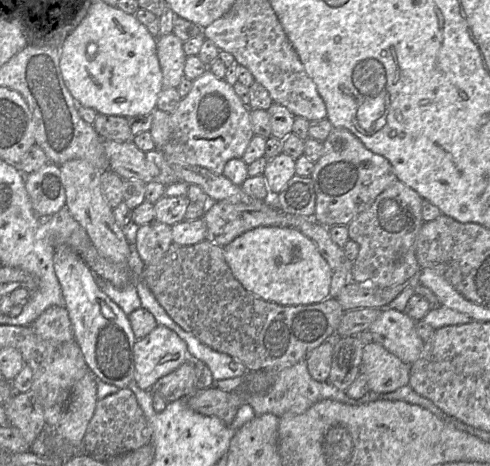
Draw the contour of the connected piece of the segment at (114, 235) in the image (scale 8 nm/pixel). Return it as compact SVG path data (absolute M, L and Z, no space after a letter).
M81 159L66 161L59 165L59 168L66 195L65 206L72 217L86 231L98 253L115 263L127 262L130 254L129 243L122 228L115 221L113 209L102 193L101 172L89 162Z

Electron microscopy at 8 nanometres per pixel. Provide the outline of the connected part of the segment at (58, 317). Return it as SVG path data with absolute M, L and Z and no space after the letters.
M65 307L47 308L30 327L43 340L51 343L63 343L74 340L72 325Z

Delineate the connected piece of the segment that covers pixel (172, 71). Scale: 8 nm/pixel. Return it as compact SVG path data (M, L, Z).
M173 33L159 36L157 57L162 71L163 88L177 88L185 77L186 55L183 51L183 41Z

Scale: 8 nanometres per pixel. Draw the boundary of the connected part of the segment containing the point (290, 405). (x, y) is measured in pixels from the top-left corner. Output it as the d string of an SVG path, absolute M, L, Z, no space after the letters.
M302 360L292 366L279 368L276 370L277 377L275 383L267 391L252 395L247 404L250 405L254 411L255 416L263 414L273 414L281 417L285 414L302 414L307 411L315 403L329 399L344 404L360 405L375 400L389 400L389 401L404 401L410 404L418 405L431 412L431 409L437 412L445 419L445 414L438 408L431 400L416 393L409 385L403 386L393 392L389 393L376 393L369 391L360 399L352 399L347 396L345 391L337 389L335 386L328 382L315 381L309 374L305 360Z

